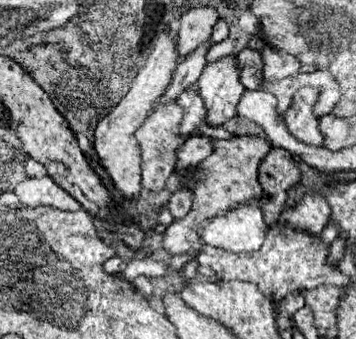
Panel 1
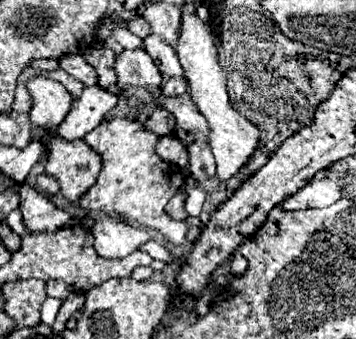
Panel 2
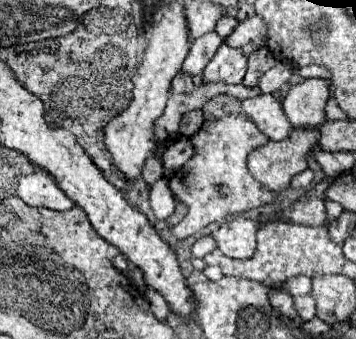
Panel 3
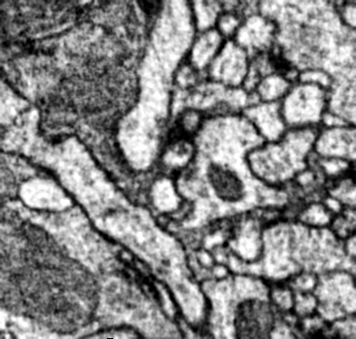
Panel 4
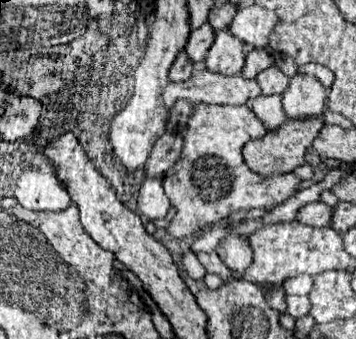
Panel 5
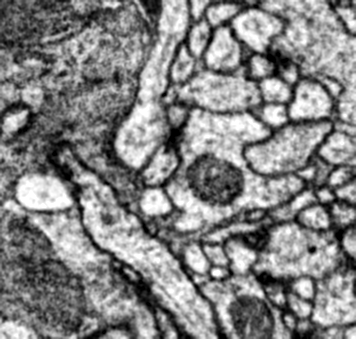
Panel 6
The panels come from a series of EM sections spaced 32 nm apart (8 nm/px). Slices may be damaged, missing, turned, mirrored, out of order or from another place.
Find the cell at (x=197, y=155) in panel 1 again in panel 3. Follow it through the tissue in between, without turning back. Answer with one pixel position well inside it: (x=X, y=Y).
(x=176, y=154)

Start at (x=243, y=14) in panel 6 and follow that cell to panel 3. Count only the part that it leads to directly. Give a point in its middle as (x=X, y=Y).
(x=253, y=30)

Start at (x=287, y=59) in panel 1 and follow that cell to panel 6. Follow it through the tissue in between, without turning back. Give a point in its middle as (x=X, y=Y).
(x=275, y=89)

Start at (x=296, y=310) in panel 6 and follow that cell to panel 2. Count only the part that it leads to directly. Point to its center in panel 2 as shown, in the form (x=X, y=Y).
(x=50, y=307)

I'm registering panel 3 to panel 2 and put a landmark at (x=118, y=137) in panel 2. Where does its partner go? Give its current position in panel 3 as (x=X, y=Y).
(x=235, y=140)

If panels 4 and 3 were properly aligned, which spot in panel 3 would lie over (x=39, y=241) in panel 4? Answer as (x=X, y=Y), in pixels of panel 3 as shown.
(x=37, y=242)

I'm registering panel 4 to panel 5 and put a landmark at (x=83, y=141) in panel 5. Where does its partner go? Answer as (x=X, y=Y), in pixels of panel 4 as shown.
(x=87, y=146)

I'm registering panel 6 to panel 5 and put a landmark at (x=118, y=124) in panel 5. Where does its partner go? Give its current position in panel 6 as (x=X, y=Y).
(x=118, y=133)

